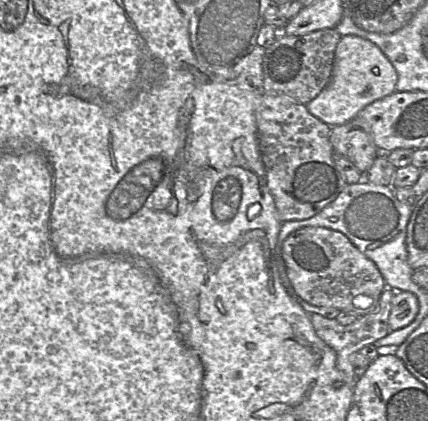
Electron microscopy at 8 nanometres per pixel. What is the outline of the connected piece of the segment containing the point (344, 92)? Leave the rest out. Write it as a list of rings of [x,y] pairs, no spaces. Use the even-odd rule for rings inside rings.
[[[345,35],[335,50],[333,71],[330,82],[312,101],[306,104],[308,111],[330,127],[345,124],[357,116],[367,105],[396,91],[398,75],[389,59],[371,41],[359,36]]]

